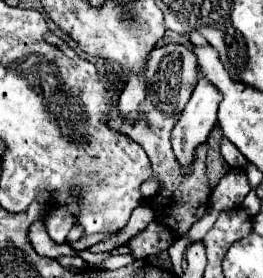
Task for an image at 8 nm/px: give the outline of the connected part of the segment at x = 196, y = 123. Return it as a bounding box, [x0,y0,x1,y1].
[172,76,222,170]

